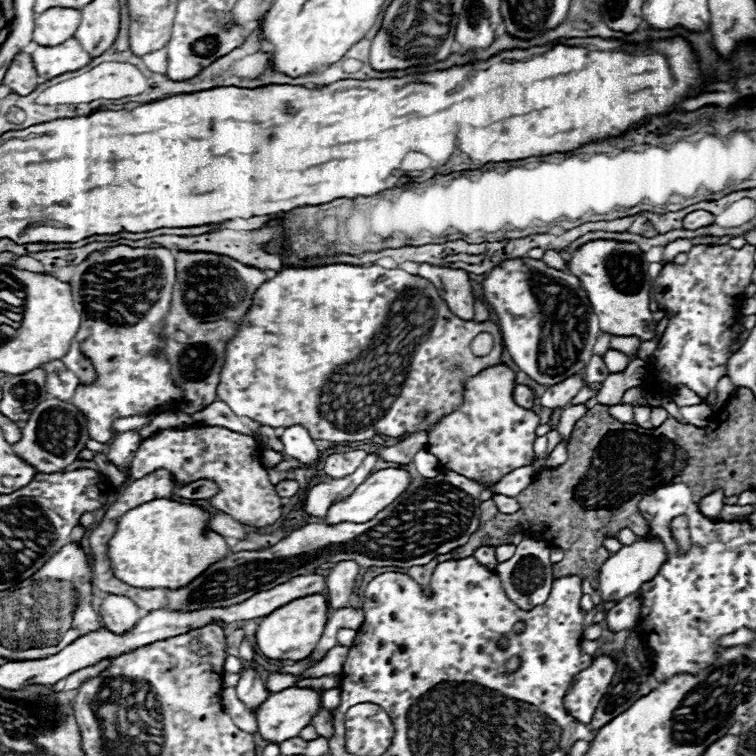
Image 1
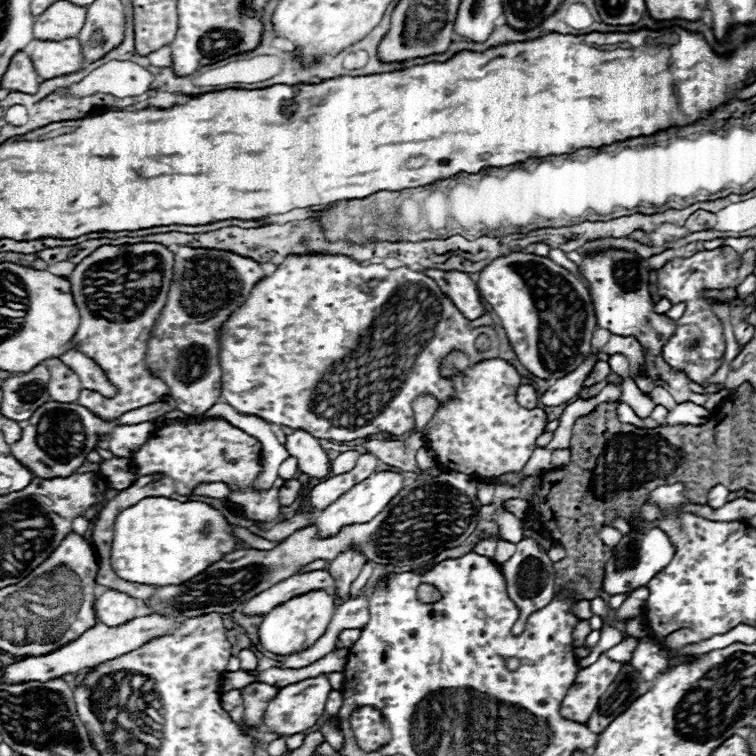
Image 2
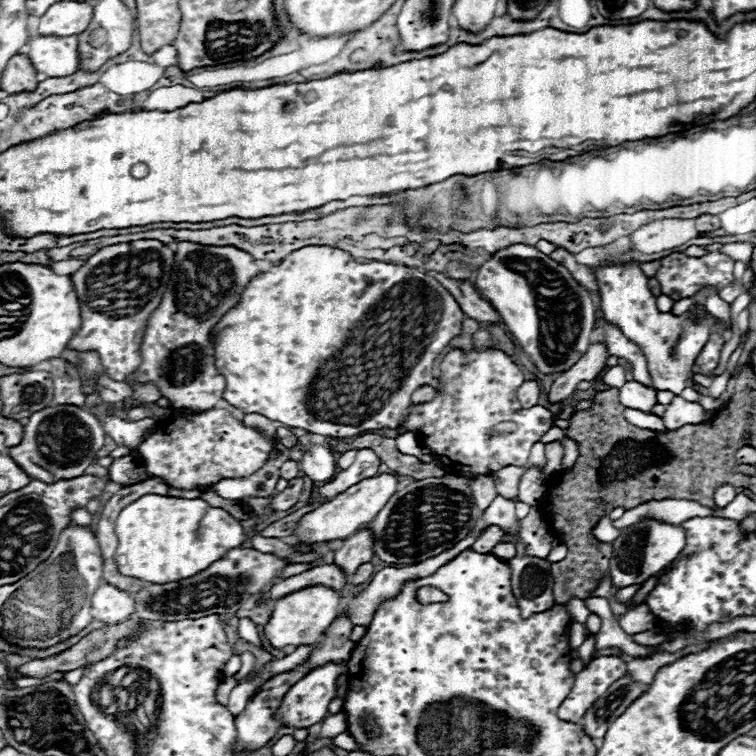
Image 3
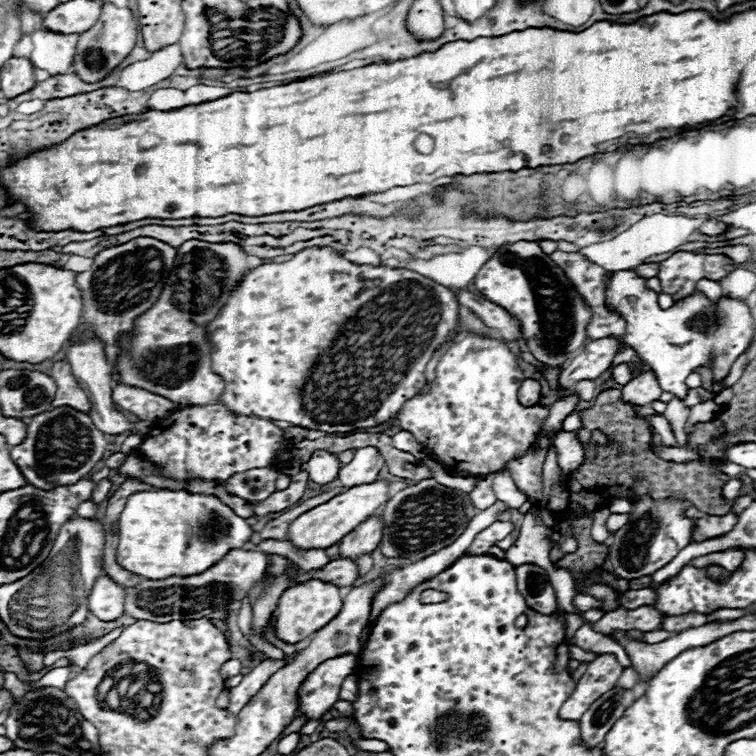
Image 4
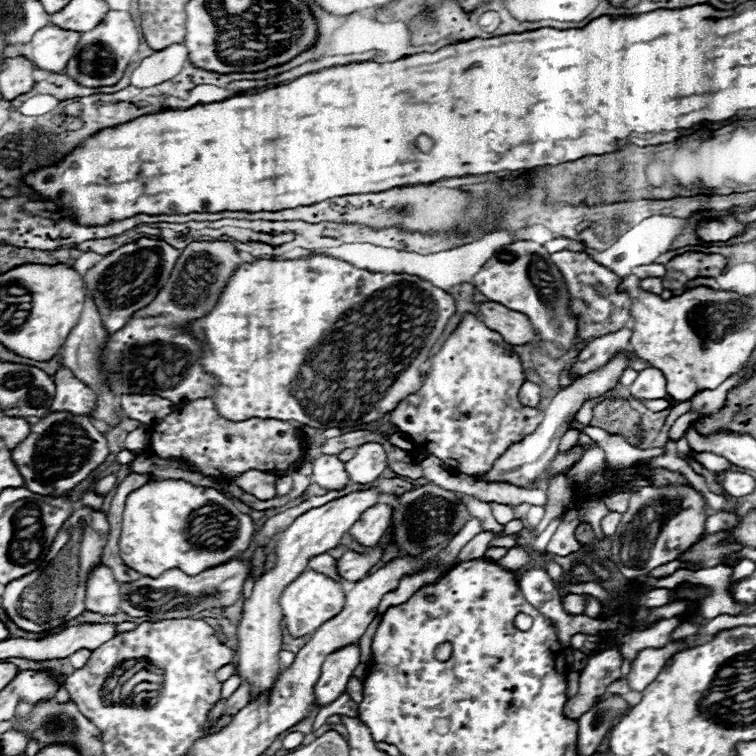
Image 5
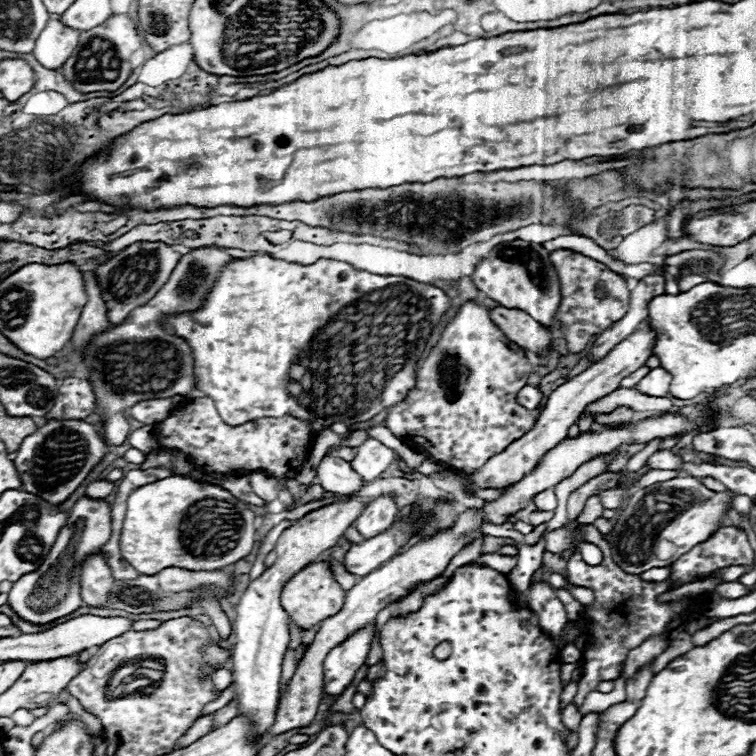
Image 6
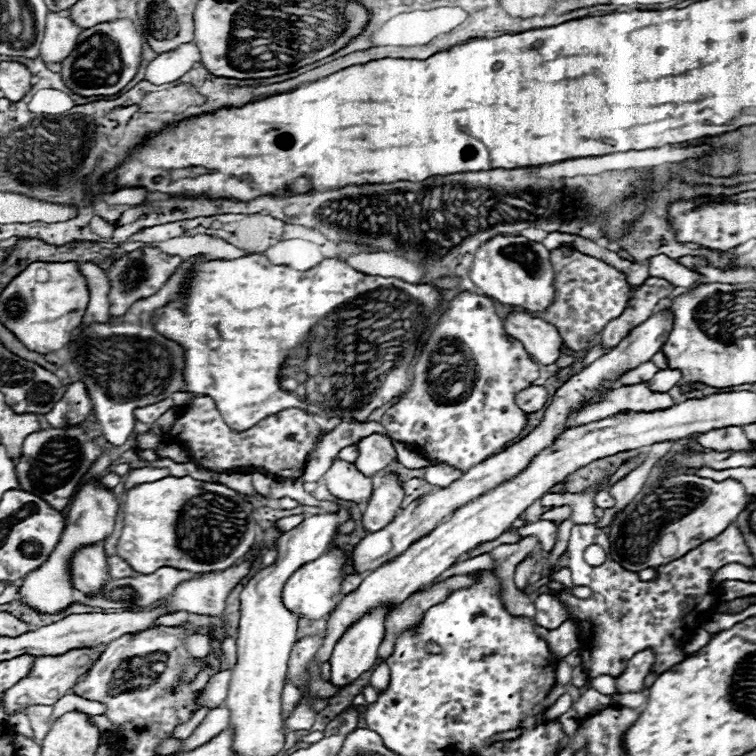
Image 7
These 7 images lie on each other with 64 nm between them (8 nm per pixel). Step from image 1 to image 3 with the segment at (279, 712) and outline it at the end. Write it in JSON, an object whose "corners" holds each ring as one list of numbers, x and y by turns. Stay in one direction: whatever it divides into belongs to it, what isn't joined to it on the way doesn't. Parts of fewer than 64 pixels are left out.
{"corners":[[326,662,296,682,286,694,280,716,284,726,308,728,328,714,328,704,338,696,336,678,348,672,348,662]]}

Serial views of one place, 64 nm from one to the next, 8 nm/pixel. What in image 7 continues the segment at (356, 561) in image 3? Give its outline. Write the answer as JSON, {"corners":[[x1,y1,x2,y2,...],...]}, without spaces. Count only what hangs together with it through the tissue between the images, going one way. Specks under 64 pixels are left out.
{"corners":[[384,474,382,484,374,490,372,500,364,510,364,528,368,532,376,532,384,528,396,514,400,514,400,504,404,498,404,488,396,474]]}

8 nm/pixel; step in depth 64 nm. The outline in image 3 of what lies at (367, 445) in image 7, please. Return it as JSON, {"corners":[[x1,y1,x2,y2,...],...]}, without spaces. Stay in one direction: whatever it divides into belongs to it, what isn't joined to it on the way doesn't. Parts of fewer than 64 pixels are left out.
{"corners":[[362,448,358,450,354,462,346,468,346,470,340,470,330,482,326,482,322,488,320,488,320,498,326,502,326,500,332,500,336,494,348,490,348,486,354,486,356,482,364,480,364,478,372,478,378,474,378,466,380,466,380,458,374,454,374,450,370,448]]}

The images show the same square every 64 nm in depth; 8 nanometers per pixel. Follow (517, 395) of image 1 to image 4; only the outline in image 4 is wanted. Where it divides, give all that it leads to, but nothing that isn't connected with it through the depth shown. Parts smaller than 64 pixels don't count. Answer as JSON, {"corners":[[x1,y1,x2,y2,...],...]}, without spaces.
{"corners":[[524,380,518,390,518,400,524,406,536,406,540,402,540,384,536,380]]}

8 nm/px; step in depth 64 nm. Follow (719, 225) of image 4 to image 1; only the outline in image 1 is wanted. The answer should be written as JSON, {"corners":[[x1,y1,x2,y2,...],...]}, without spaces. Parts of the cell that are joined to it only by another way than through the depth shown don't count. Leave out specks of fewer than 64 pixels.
{"corners":[[694,210,694,212,690,212,690,214,684,218,682,226,684,226,686,230,696,230,696,228,702,228,702,226,710,226,710,224,714,224,714,220,716,220,714,214,706,212,706,210]]}

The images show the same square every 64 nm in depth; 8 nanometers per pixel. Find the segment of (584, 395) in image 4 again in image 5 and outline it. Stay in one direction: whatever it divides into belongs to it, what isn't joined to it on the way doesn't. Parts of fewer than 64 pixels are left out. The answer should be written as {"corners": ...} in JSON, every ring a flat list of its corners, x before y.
{"corners":[[598,399,588,400,584,402,582,408,576,414,576,419,583,426,588,426,593,416,593,408,600,402]]}

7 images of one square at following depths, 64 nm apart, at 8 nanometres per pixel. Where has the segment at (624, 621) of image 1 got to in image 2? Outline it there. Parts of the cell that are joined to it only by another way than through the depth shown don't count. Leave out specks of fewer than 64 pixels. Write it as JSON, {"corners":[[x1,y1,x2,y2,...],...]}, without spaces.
{"corners":[[640,586,640,590,634,590,634,592,624,600,624,604,616,610,616,620,628,620,628,618,638,616,638,614,644,610,646,598,648,598,648,588,646,588,646,586]]}

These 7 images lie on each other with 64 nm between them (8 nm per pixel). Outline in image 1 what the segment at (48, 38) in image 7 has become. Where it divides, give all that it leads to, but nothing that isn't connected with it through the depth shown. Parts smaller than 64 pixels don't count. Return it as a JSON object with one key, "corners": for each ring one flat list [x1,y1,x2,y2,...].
{"corners":[[70,38,58,46,40,46,30,42,23,51,32,57,38,76,44,80,64,72,80,70,90,62,90,56,84,52,76,38]]}

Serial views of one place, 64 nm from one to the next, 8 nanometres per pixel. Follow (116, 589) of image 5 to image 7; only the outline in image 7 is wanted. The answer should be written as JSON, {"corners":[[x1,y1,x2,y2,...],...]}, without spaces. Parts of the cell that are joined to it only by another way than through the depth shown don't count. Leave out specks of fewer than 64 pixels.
{"corners":[[104,542,76,550,70,558,70,574,72,584,86,596,94,596,100,590,100,586,108,584,110,574,106,564]]}

